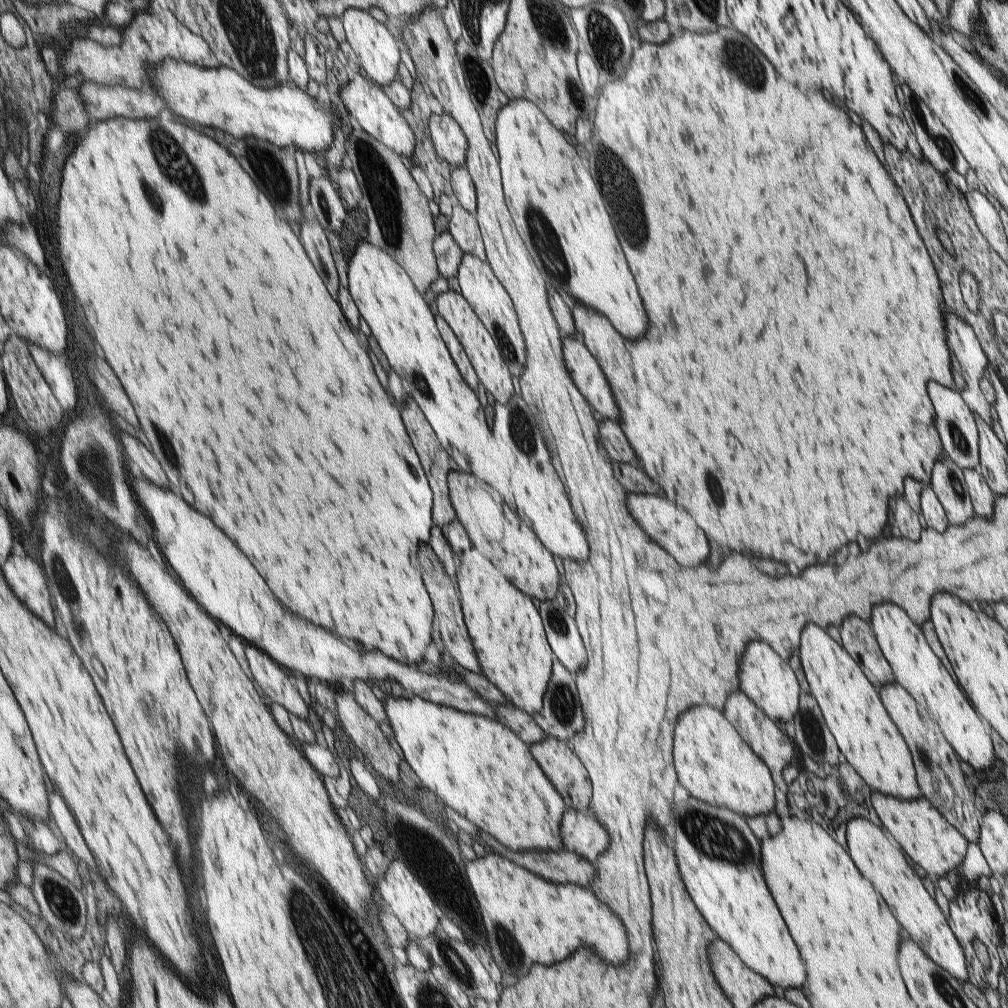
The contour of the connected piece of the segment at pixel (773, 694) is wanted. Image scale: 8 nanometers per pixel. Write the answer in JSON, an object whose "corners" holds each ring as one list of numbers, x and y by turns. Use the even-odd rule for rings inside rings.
{"corners":[[766,642,750,644,750,652,746,652,746,660,742,660,742,682,740,690,768,715,772,722,783,721,788,725,794,720,800,708,801,688,790,663,782,660,781,655]]}

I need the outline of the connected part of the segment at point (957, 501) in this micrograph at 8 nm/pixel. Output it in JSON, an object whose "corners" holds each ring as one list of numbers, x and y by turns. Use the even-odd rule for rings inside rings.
{"corners":[[944,460,938,461,934,467,933,479,930,487,938,497,940,504,946,511,949,525,960,526,974,514,973,504,969,492,964,492,958,478,952,478,950,468]]}

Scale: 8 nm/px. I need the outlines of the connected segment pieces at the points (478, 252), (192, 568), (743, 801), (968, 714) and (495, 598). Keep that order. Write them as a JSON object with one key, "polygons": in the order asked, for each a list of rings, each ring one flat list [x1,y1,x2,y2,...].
{"polygons":[[[453,202,448,224,448,231,452,238,460,245,463,254,472,254,487,261,485,246,475,214,466,212,458,202]],[[136,478,134,484,138,500,156,528,157,545,198,602,216,620,222,620,226,630,272,655,290,672,326,680,334,690,350,689,354,680,366,681,371,678,381,683,389,678,436,704,496,719,494,705,480,698,466,682,454,682,438,673,420,672,416,666,392,660,379,650,358,652,349,640,345,642,331,630,310,622,282,602,252,560,210,516,192,508,176,492,150,484,144,478]],[[696,706,678,718,674,732,674,766,679,782,698,800,718,808,724,806,748,820,774,810,774,782,768,766,716,708]],[[880,603,873,608,873,616,871,619,871,627,875,634,876,644,881,648,886,660,890,663,894,674,895,682,902,685,910,696,915,697,918,702,926,707,926,712,930,712,930,716,936,723,941,724,942,732,946,734,946,740,954,749,957,749,958,756,966,761,974,770,988,770,992,768,994,762,994,748,992,748,992,736,994,736,988,726,984,726,984,722,980,720,980,716,976,714,976,710,970,706,970,702,966,700,964,692,958,688,958,684,954,682,954,678,950,676,950,672,940,662,940,658,932,652,932,648,927,640,924,640,922,630,916,626,916,622,909,616,909,613,894,603]],[[474,546,466,552,470,556,464,556,462,552,462,558,457,560,460,564,457,566,458,584,462,584,462,608,466,608,469,635,473,644,478,644,478,656,482,656,482,674,508,698,509,703,530,716,537,715,542,710,544,694,552,678,552,650,546,640,542,618,532,600,512,585,500,570,496,570,488,558,484,558]]]}

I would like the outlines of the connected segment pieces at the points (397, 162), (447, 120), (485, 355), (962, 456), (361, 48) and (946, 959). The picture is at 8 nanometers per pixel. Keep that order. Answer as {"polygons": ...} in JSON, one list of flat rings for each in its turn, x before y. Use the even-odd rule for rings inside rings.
{"polygons":[[[354,125,351,136,346,140,346,149,347,160,362,190,360,206,368,218,366,240,398,262,418,292,428,292,439,277,433,250,436,230,428,199,410,173,411,163,357,125]],[[444,111,442,114,432,113,428,128,436,154,452,168,464,165,468,143,456,120]],[[449,289,448,292,438,294,435,302,440,316,445,317,450,328,453,328,456,333,458,342,462,344,462,348,465,348,465,353,472,361,477,376,487,390,491,401,492,398,496,398,496,402,508,404,510,398,515,395,514,385,512,384,512,370,502,358,500,346,493,339,493,336,490,336,489,329,482,324,482,321,476,316,462,293,459,294]],[[934,382,934,388,930,388,930,396,934,396,934,408,936,408,936,428,939,437,942,438,947,457,952,458,960,468,977,470,980,472,979,460,979,432,975,421,975,413,964,402,955,387,940,386]],[[350,8,344,14,346,32,348,32,349,44,353,47,354,52,360,62,360,66,364,68,364,72,376,84,381,87,388,86,398,78,398,66,402,62,400,56,399,44,394,36,388,31,385,24,380,24,367,10]],[[854,818,848,822,847,828,848,850,850,850,850,856,856,864,856,868,860,872,866,872,866,876,870,876,870,882,874,884,874,888,878,888,878,892,888,904,888,908,894,912,898,922,902,922,904,930,920,946,922,952,938,966,942,966,944,970,954,974,960,982,964,982,968,978,964,950,958,944,938,903,930,896,928,890,922,885,921,878,908,864,906,856,902,854,901,845,877,822]]]}

